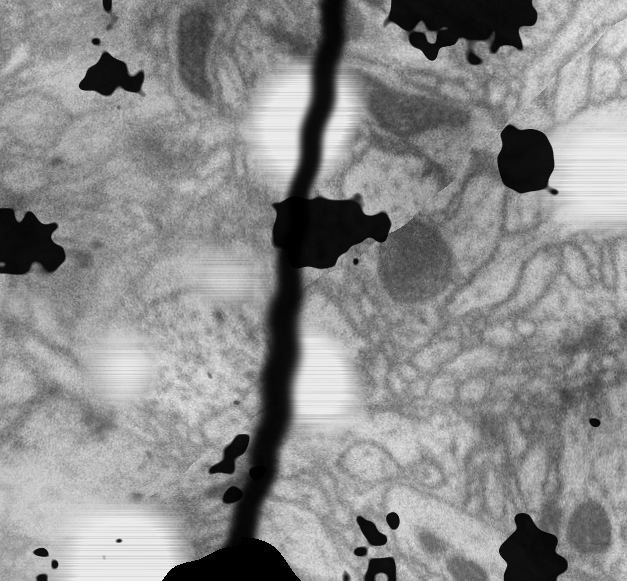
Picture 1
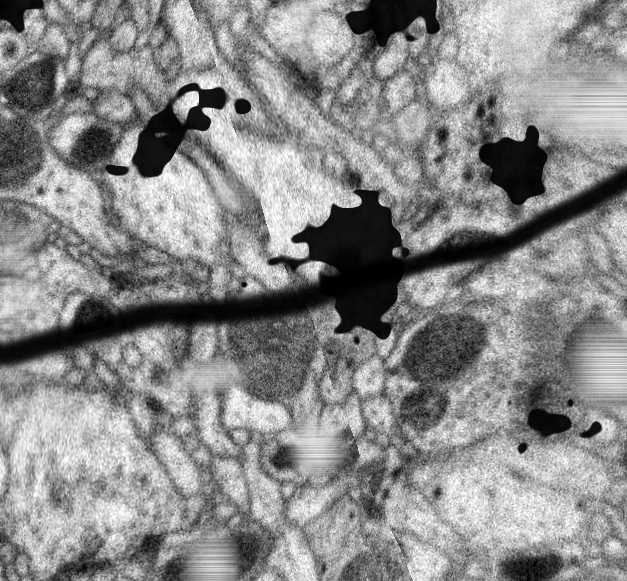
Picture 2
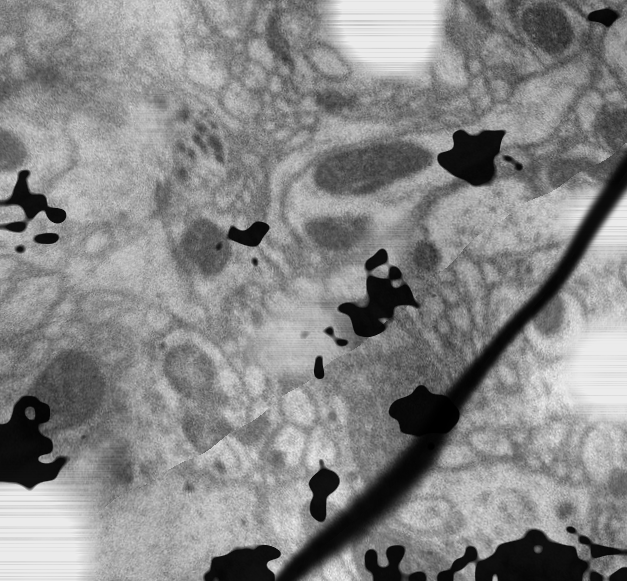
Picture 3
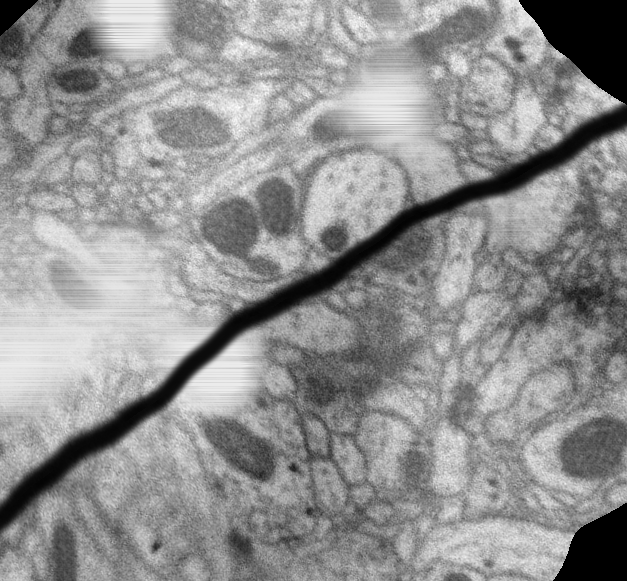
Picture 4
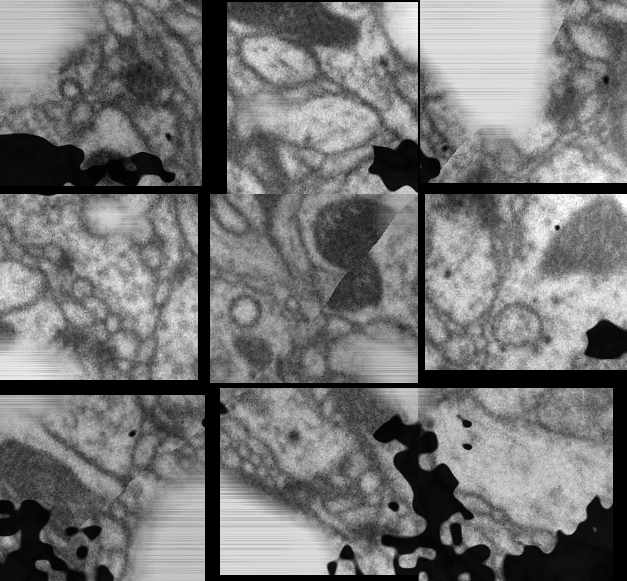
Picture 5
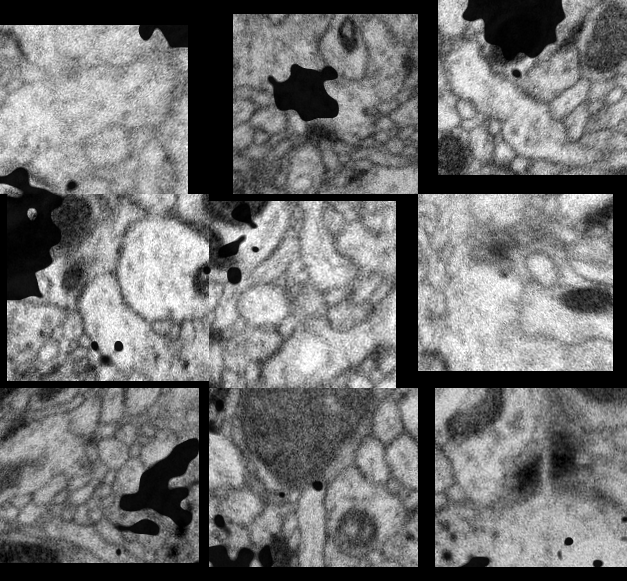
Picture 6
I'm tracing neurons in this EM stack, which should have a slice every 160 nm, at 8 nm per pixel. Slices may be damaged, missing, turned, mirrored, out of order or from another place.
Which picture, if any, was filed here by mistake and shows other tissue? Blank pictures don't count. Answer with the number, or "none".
5

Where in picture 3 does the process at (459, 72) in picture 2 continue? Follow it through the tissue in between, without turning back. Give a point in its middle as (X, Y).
(208, 70)

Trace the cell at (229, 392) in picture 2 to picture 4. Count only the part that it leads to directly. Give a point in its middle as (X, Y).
(467, 232)

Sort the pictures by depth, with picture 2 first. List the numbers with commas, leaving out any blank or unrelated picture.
2, 3, 6, 4, 1

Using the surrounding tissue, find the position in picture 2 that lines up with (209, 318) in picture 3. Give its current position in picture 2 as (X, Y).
(420, 287)

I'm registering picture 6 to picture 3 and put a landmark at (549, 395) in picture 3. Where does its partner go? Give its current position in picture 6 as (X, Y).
(345, 106)

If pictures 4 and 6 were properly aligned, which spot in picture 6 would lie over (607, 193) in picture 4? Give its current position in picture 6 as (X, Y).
(272, 124)

